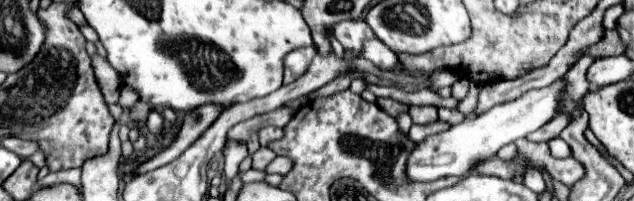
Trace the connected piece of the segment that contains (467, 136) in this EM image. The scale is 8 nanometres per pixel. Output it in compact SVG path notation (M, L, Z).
M560 78L544 88L526 92L518 100L498 104L496 108L480 114L474 120L464 120L446 132L430 136L428 140L416 144L416 152L412 152L408 160L408 176L416 182L432 182L442 176L468 176L468 170L472 168L472 164L476 164L476 160L494 156L502 146L524 138L526 134L538 130L554 116L558 116L564 98L568 98L566 80Z

